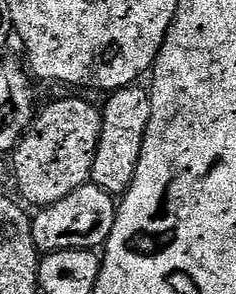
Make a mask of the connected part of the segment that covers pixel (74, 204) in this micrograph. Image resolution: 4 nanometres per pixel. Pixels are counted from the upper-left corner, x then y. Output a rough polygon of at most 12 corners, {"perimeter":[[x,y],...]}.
{"perimeter":[[87,184],[33,215],[42,252],[110,241],[115,195]]}

